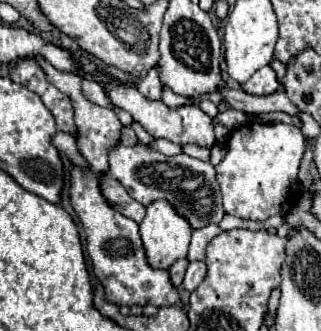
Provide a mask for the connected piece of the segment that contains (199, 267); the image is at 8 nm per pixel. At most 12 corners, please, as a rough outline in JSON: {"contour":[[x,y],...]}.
{"contour":[[190,262],[182,288],[196,290],[206,276],[204,262]]}

